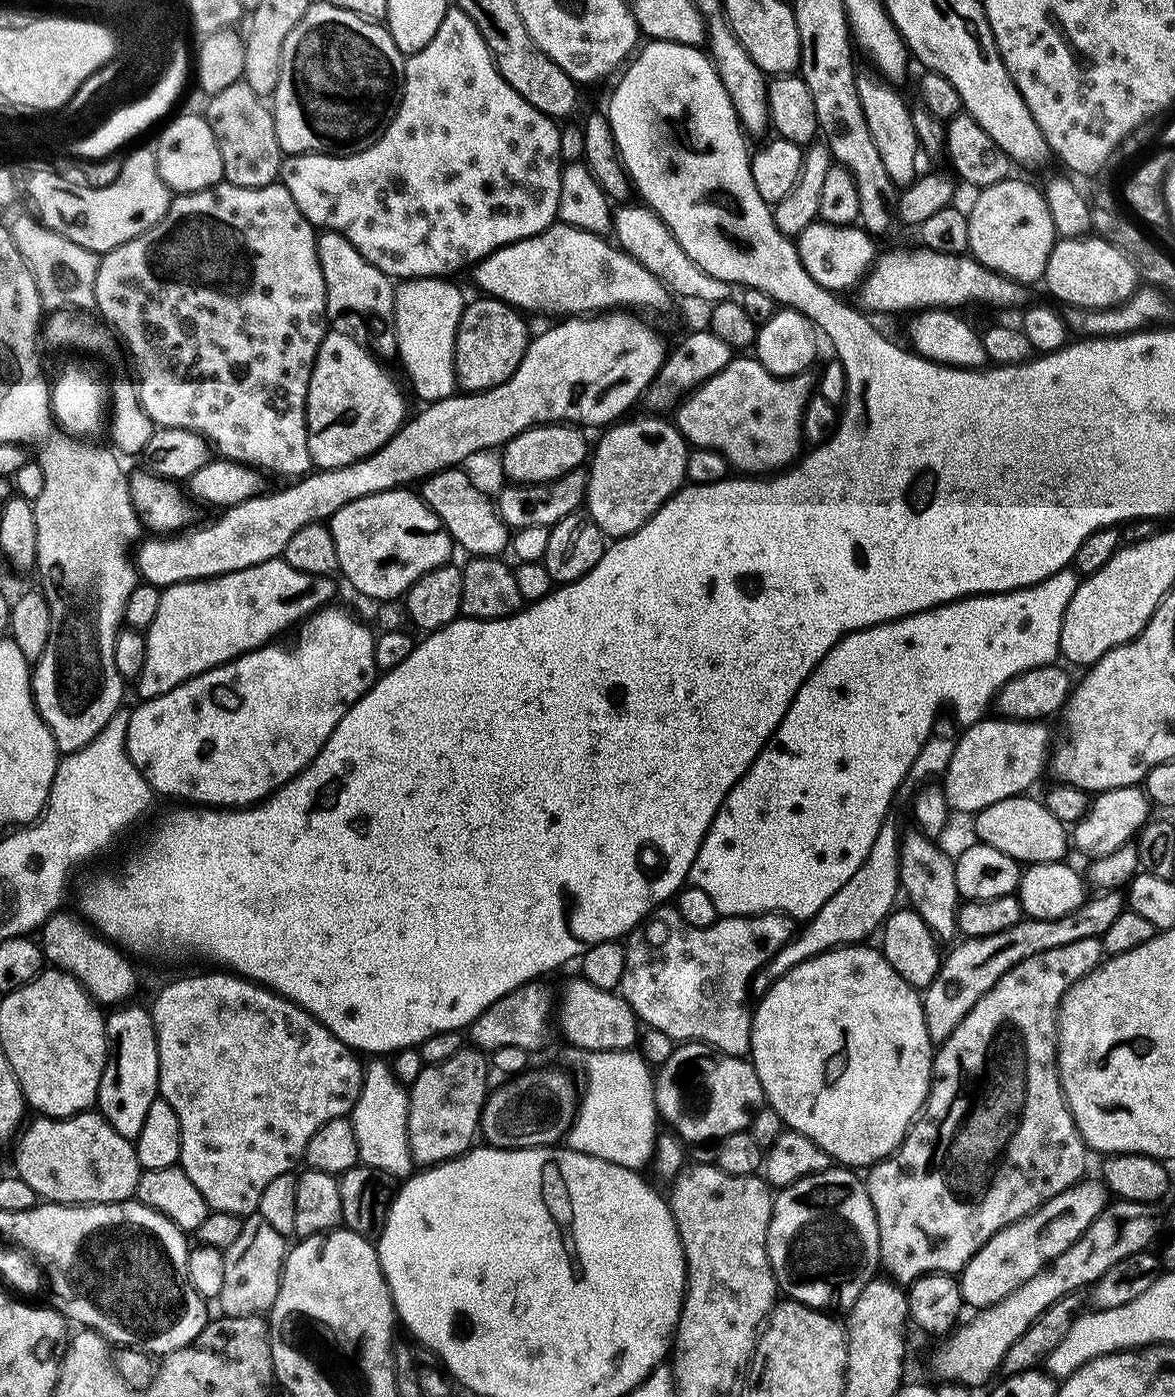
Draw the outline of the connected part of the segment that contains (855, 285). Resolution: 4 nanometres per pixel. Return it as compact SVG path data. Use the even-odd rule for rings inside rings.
M823 222L813 223L798 237L802 266L818 286L837 294L859 289L868 279L878 259L877 241L859 226L839 228Z

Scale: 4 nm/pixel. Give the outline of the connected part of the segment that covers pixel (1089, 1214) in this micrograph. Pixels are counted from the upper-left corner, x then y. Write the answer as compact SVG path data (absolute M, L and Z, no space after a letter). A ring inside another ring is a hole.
M1083 1180L1066 1190L1066 1194L1058 1194L1058 1198L1046 1202L1046 1206L1034 1214L1014 1222L990 1238L982 1250L978 1250L976 1257L964 1267L959 1277L964 1303L969 1309L992 1308L1010 1298L1022 1286L1026 1286L1030 1278L1051 1269L1054 1261L1062 1258L1062 1254L1066 1254L1066 1250L1070 1250L1070 1246L1074 1246L1074 1242L1078 1242L1082 1234L1090 1230L1090 1226L1094 1226L1094 1222L1109 1206L1110 1192L1101 1181L1090 1181Z

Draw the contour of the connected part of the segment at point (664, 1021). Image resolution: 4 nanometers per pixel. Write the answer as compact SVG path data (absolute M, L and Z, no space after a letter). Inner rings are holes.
M661 906L657 908L656 911L653 912L647 920L644 921L641 927L636 928L627 937L625 947L625 974L618 989L619 995L623 996L626 1003L628 1003L629 1006L635 1010L636 1016L640 1019L641 1025L648 1027L649 1024L649 1026L652 1027L654 1031L661 1032L661 1034L664 1035L666 1039L676 1040L672 1042L675 1042L677 1045L709 1044L710 1047L716 1049L717 1052L725 1052L727 1056L738 1056L741 1058L747 1057L752 1051L752 1017L754 1015L754 1008L753 1005L748 1005L748 996L750 997L750 993L753 991L753 980L757 975L759 975L761 971L763 971L764 968L767 968L771 960L774 959L774 957L778 955L778 953L792 941L794 937L794 931L792 931L792 928L794 928L793 921L789 920L787 916L782 916L779 914L769 914L767 916L729 916L727 918L721 918L717 920L716 924L714 926L710 926L709 928L695 928L694 926L690 926L688 923L686 923L685 920L681 918L681 916L678 914L678 910L674 906Z

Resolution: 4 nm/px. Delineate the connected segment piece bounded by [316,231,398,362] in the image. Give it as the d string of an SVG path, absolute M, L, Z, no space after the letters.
M321 231L316 245L322 274L326 278L328 318L341 329L355 334L381 361L395 361L398 356L396 337L396 290L392 277L382 274L378 266L366 262L346 238L337 232Z

